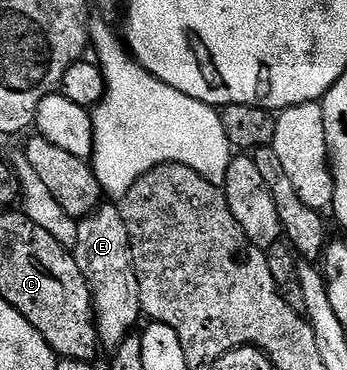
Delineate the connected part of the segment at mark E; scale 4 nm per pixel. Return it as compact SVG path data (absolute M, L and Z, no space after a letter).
M102 204L93 214L77 223L77 243L71 247L74 260L79 264L93 293L93 313L97 320L97 341L106 351L112 352L134 333L137 321L142 321L139 280L135 276L133 253L129 243L127 224L121 215L120 205Z

